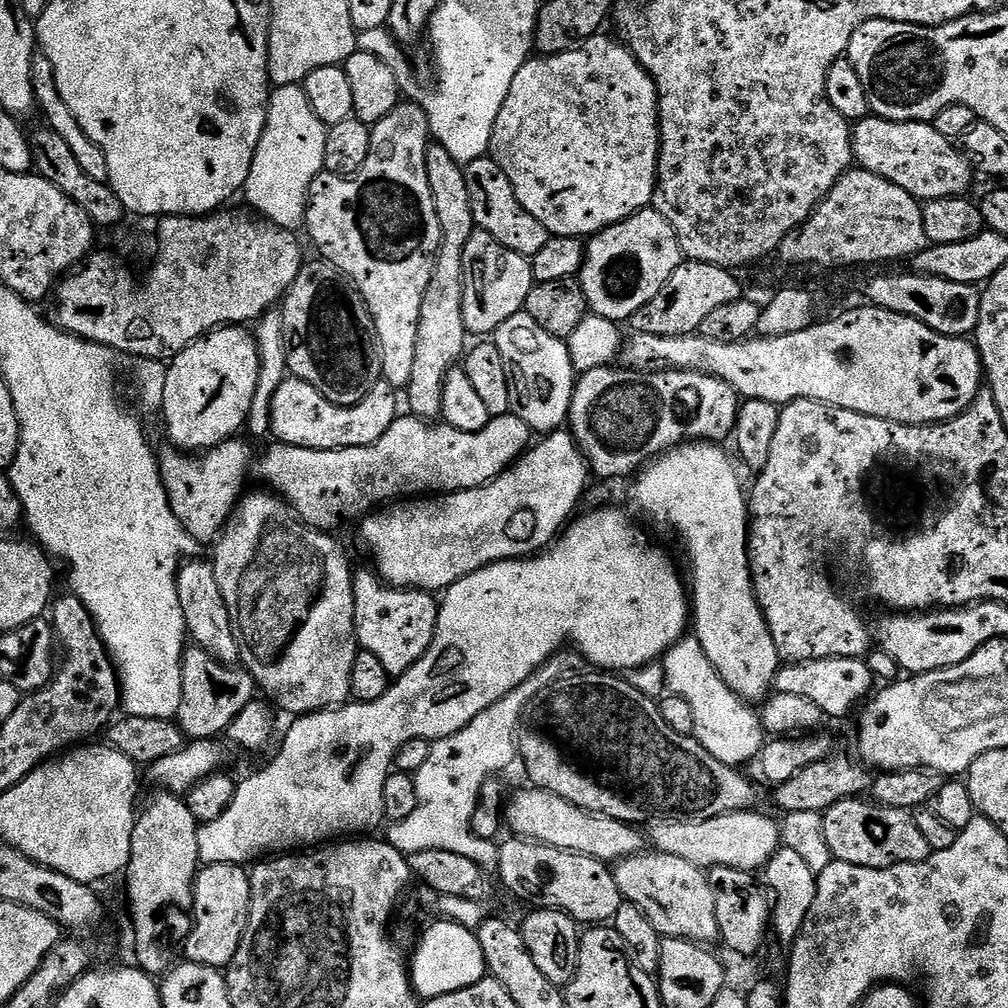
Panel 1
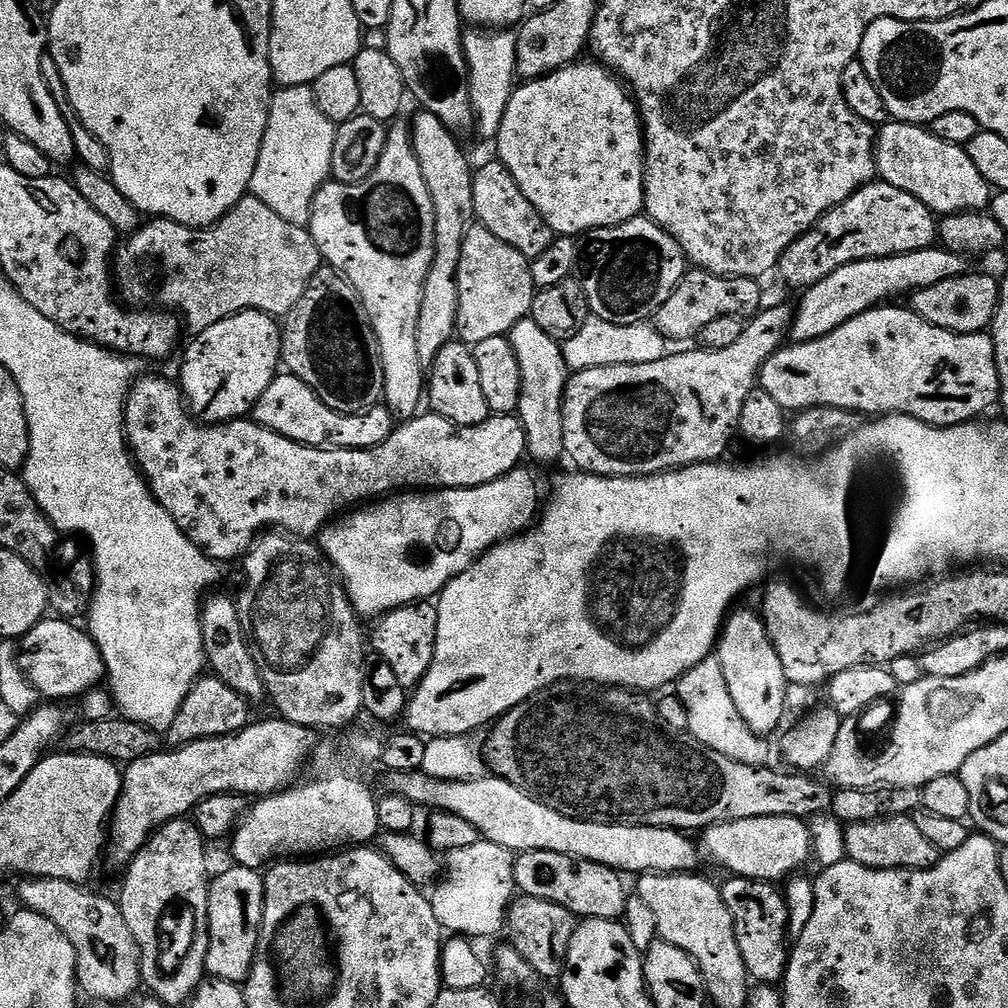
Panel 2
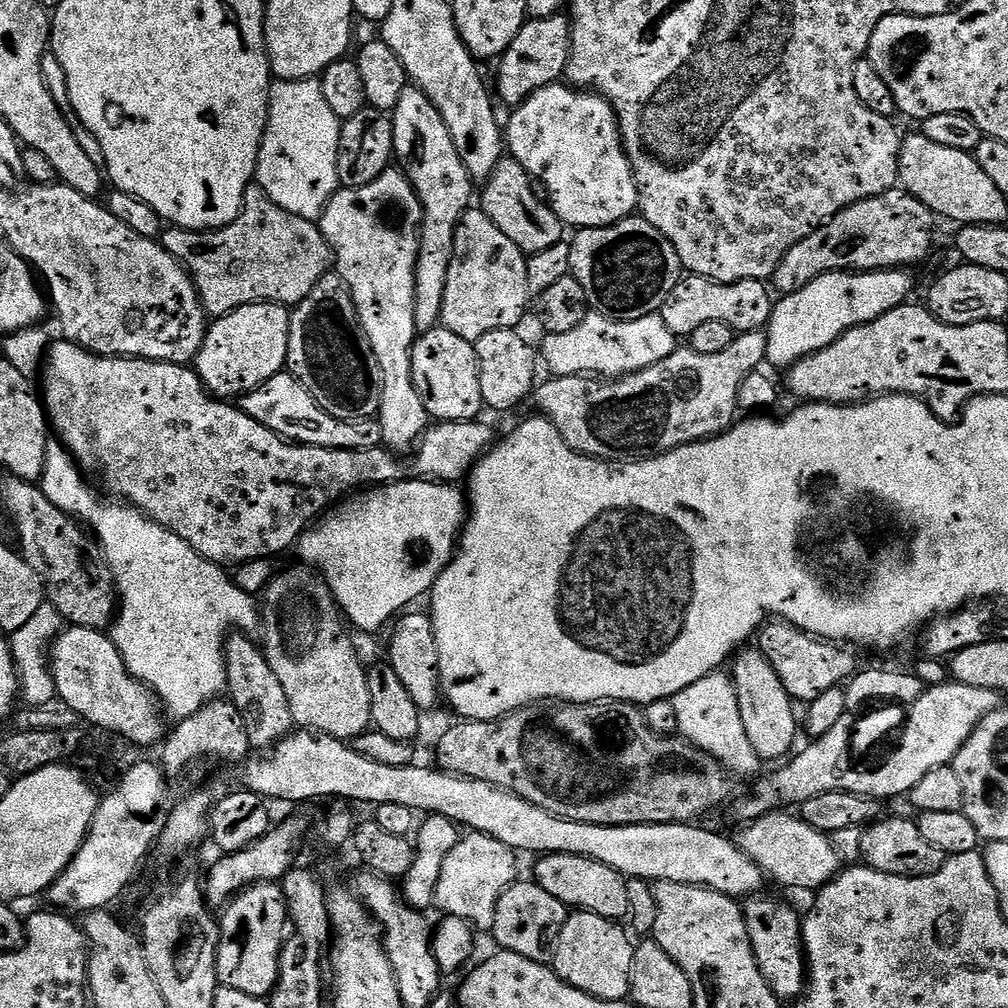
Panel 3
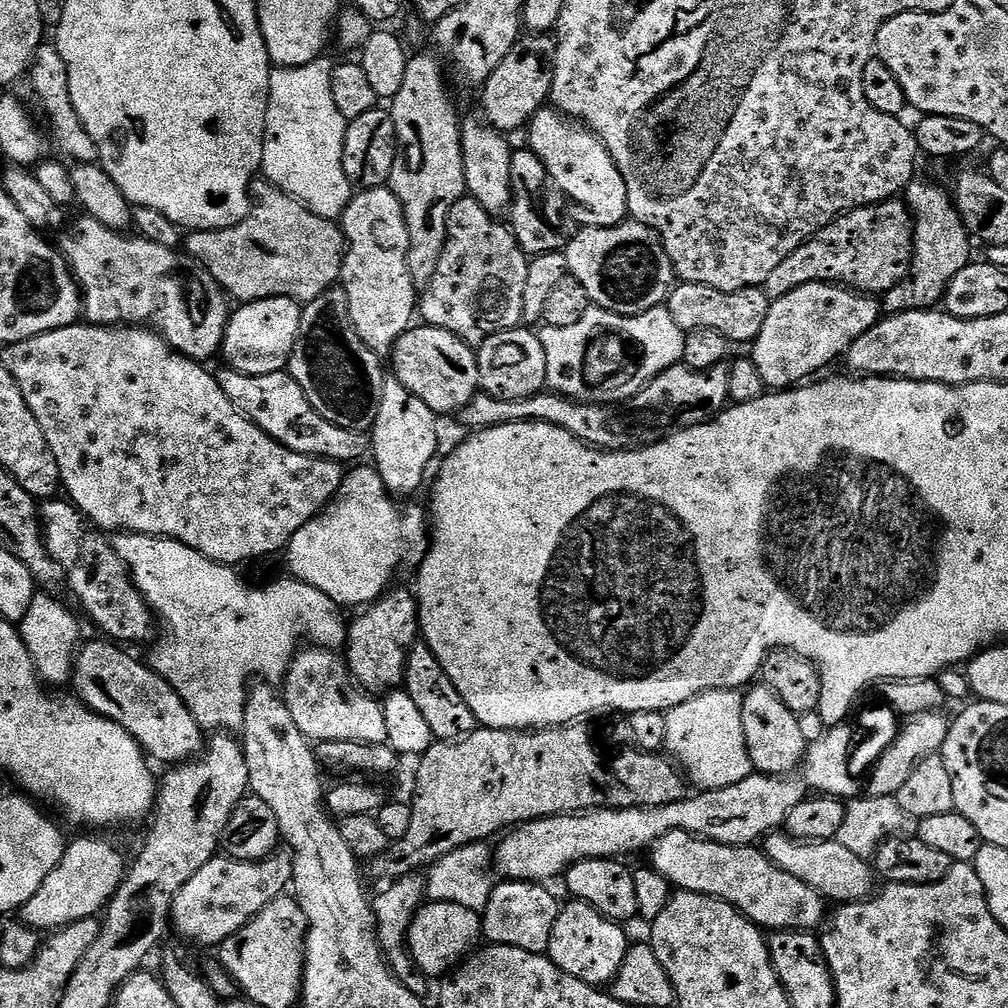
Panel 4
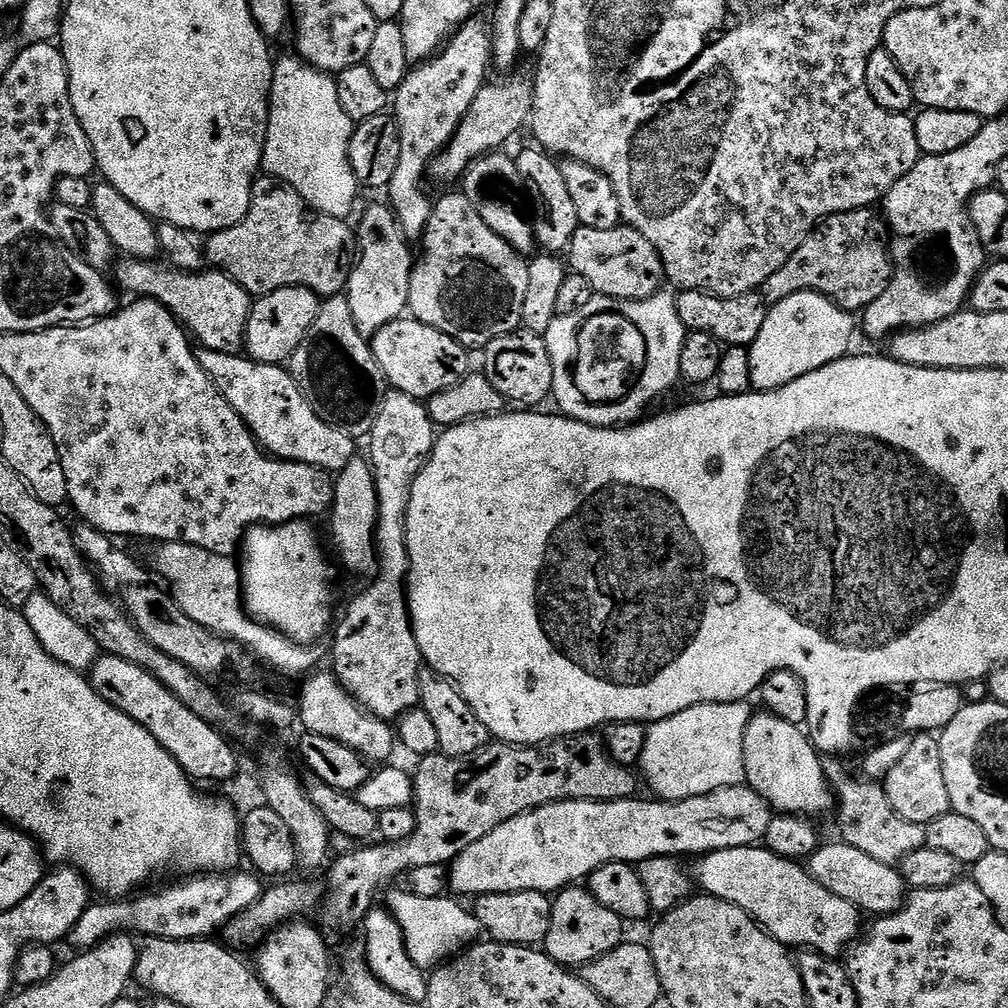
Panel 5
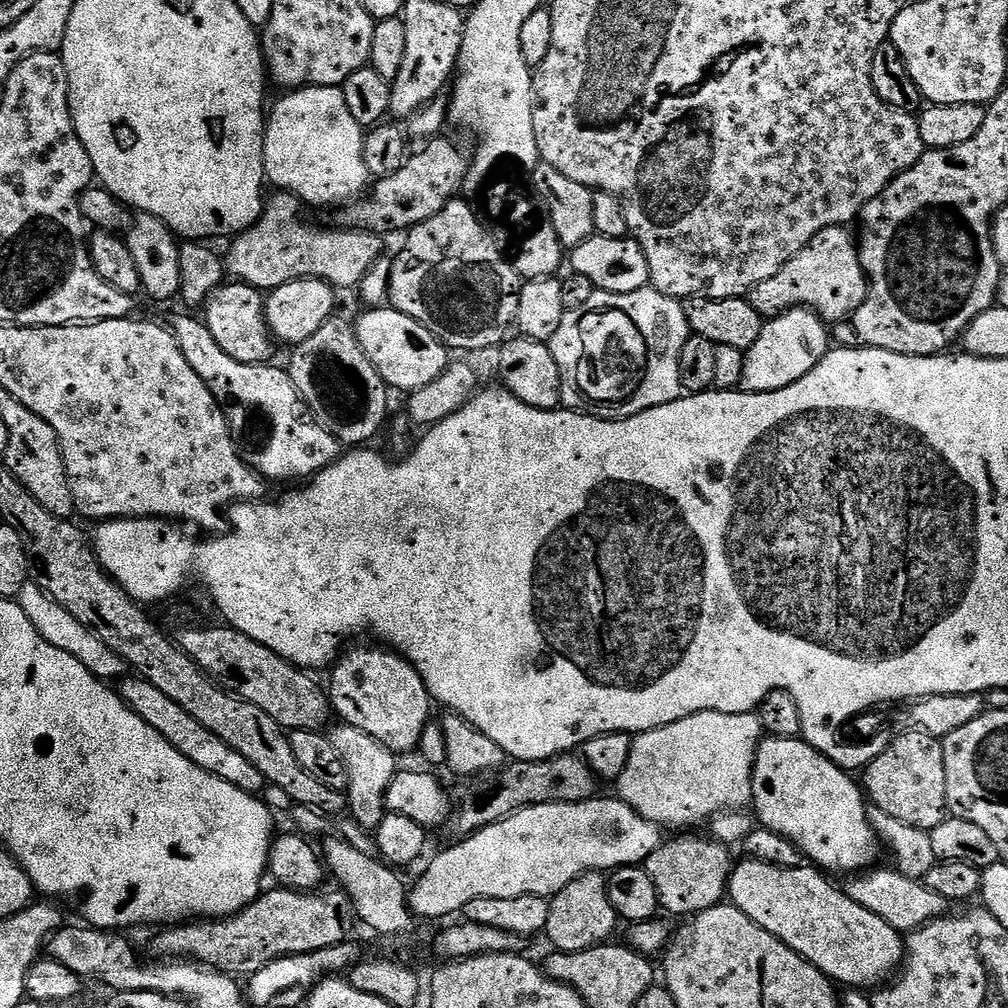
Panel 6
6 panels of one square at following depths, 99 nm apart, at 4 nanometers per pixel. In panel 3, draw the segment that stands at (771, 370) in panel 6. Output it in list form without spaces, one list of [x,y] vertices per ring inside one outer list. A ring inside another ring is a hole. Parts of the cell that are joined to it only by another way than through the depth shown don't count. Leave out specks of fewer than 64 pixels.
[[[890,268],[878,272],[827,272],[810,286],[802,286],[789,296],[775,301],[772,317],[766,329],[768,338],[767,363],[787,370],[802,358],[831,346],[842,334],[860,324],[869,324],[882,314],[909,303],[916,280],[908,268]]]

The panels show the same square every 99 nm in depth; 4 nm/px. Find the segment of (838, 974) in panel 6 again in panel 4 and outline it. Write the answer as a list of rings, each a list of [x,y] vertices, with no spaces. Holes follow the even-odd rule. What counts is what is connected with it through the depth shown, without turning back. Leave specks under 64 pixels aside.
[[[671,832],[652,845],[650,855],[651,868],[666,877],[669,885],[685,892],[697,892],[724,900],[761,929],[816,930],[825,923],[824,897],[806,886],[806,882],[794,878],[794,874],[786,874],[786,870],[774,866],[774,862],[770,862],[759,847],[735,848],[729,844],[701,840],[688,832]]]

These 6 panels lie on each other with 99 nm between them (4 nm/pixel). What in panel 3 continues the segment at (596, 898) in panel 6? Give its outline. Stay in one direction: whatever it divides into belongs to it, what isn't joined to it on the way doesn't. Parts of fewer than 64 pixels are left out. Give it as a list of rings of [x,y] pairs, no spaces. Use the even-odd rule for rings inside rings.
[[[573,911],[562,926],[550,966],[570,986],[582,990],[587,996],[599,1000],[628,1000],[632,990],[630,974],[634,940],[620,927],[617,921],[607,920],[598,914]]]

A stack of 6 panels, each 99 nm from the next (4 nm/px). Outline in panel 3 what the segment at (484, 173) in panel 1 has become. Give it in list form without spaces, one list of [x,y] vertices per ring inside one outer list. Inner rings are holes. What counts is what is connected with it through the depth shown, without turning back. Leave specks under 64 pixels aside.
[[[506,154],[498,162],[498,166],[494,166],[494,174],[483,185],[482,211],[488,215],[490,222],[494,222],[494,226],[498,226],[498,230],[502,230],[502,234],[506,234],[506,238],[510,238],[510,242],[514,242],[514,246],[518,246],[526,254],[550,250],[550,246],[565,239],[564,232],[566,233],[566,225],[557,218],[551,207],[542,203],[542,200],[540,205],[532,187],[532,177],[510,154]]]

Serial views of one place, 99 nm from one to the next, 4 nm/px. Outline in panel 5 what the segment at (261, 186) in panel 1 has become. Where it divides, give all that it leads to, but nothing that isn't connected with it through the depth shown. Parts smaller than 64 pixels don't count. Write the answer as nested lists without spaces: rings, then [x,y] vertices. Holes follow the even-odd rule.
[[[295,55],[277,59],[272,70],[272,99],[268,106],[268,133],[264,143],[263,171],[273,181],[293,188],[315,212],[330,214],[330,218],[348,220],[356,204],[358,185],[350,166],[348,151],[354,121],[338,102],[338,86],[327,72],[319,72]]]

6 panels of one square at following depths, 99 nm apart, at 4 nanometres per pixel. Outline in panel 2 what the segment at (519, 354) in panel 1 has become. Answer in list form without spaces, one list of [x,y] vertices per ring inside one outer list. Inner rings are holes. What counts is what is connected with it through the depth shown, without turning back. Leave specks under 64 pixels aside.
[[[530,318],[519,320],[508,333],[507,338],[518,358],[523,391],[532,392],[532,405],[529,408],[521,407],[518,412],[520,423],[523,424],[527,436],[527,455],[533,456],[536,460],[561,459],[564,456],[564,419],[560,417],[560,409],[564,403],[564,388],[568,385],[570,375],[564,363],[564,349],[561,341],[550,338],[550,334],[546,334],[546,330],[542,330],[542,326],[538,326],[538,322]]]

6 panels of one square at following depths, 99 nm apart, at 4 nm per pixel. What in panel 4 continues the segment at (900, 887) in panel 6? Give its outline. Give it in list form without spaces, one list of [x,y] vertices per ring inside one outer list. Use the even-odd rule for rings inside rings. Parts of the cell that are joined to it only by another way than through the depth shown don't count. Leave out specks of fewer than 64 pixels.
[[[777,830],[763,841],[762,851],[786,874],[794,874],[801,882],[806,882],[814,891],[819,892],[825,901],[851,904],[853,900],[867,900],[873,895],[872,880],[874,868],[867,859],[858,857],[851,850],[840,845],[836,840],[813,840],[801,842],[792,839],[787,832]]]

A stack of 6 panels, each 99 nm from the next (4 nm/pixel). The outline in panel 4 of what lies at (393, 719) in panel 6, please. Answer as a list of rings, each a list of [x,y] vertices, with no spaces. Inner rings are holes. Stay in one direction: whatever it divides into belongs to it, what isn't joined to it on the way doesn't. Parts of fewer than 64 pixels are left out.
[[[394,378],[385,379],[382,386],[382,406],[378,406],[378,418],[370,429],[370,456],[376,472],[382,478],[386,490],[393,497],[412,498],[424,484],[424,475],[436,456],[440,444],[440,428],[436,425],[438,413],[430,410],[422,398],[414,398],[402,382]],[[399,586],[384,593],[374,604],[367,605],[360,617],[348,625],[346,663],[352,679],[372,694],[387,694],[401,687],[408,651],[417,643],[420,632],[420,608],[415,595]]]

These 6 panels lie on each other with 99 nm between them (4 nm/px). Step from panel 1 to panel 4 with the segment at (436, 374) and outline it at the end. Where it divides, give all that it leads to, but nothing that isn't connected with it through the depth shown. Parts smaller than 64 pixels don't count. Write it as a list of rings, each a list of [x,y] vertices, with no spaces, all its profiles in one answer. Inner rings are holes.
[[[416,56],[409,59],[406,66],[406,79],[402,82],[402,90],[390,102],[390,111],[394,118],[396,131],[396,157],[394,170],[390,170],[387,187],[402,202],[402,210],[406,218],[406,234],[410,234],[408,247],[408,269],[410,278],[417,289],[427,288],[430,278],[434,278],[434,270],[438,270],[438,258],[442,258],[442,250],[446,246],[446,222],[454,202],[458,202],[467,193],[466,174],[462,162],[462,142],[460,130],[461,117],[456,117],[456,108],[452,105],[452,96],[448,93],[448,84],[444,81],[444,68],[436,56]]]

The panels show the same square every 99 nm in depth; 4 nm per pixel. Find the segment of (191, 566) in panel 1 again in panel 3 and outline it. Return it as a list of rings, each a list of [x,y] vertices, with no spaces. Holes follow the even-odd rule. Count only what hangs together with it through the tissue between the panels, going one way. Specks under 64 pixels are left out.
[[[232,634],[224,641],[224,661],[228,675],[226,696],[242,714],[242,722],[246,722],[246,734],[250,738],[252,748],[267,750],[289,735],[294,725],[290,702],[286,702],[286,690],[282,690],[278,674],[270,670],[270,662],[264,657],[261,645],[257,641],[255,644],[252,639],[248,634]]]

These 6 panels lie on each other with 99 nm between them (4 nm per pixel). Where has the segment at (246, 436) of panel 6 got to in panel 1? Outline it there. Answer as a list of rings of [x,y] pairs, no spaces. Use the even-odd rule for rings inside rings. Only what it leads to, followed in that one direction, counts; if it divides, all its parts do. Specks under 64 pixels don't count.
[[[286,378],[274,392],[270,432],[273,437],[276,435],[275,439],[279,443],[299,448],[338,450],[339,448],[370,446],[374,442],[378,442],[378,438],[382,438],[382,434],[386,434],[386,430],[390,430],[390,426],[396,421],[398,409],[396,409],[395,395],[397,396],[397,393],[392,385],[381,382],[374,386],[374,390],[370,390],[370,394],[366,394],[366,398],[362,398],[362,402],[358,402],[354,406],[338,406],[334,402],[322,398],[322,394],[318,394],[318,390],[314,390],[314,386],[310,386],[310,382]]]

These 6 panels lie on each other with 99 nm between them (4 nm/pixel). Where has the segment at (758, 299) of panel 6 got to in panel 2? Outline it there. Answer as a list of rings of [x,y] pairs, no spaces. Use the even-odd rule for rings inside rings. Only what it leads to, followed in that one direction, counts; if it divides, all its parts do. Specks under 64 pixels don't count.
[[[873,182],[865,188],[859,188],[846,202],[837,204],[821,218],[806,235],[798,237],[782,254],[778,265],[778,273],[792,288],[807,290],[815,286],[819,280],[826,278],[834,270],[859,260],[886,258],[898,254],[910,254],[914,250],[933,247],[938,240],[938,220],[932,211],[914,194],[906,194],[906,190],[898,190],[898,186]]]

